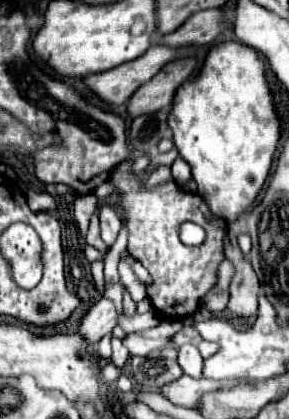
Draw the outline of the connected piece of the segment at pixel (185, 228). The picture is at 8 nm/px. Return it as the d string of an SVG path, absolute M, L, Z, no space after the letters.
M186 221L181 225L181 235L179 237L185 245L199 245L205 239L205 231L203 231L201 225Z

